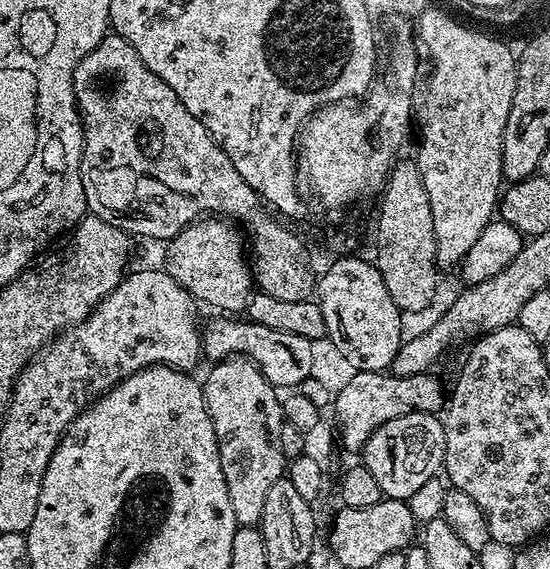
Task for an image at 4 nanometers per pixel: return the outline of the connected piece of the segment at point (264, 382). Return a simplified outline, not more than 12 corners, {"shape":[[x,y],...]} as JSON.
{"shape":[[245,356],[204,379],[228,502],[262,522],[288,464],[282,400]]}

